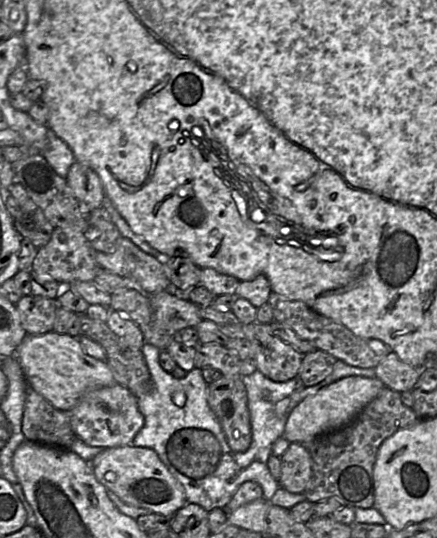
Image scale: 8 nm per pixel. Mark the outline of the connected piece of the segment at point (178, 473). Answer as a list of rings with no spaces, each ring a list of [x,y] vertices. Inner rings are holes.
[[[144,343],[141,350],[152,379],[153,388],[149,393],[138,397],[138,408],[144,417],[144,424],[133,438],[131,445],[153,449],[170,473],[183,486],[187,503],[198,504],[208,512],[214,508],[224,508],[231,501],[240,485],[246,481],[258,483],[263,490],[263,498],[271,500],[280,485],[278,481],[273,478],[269,470],[268,459],[272,454],[273,444],[278,438],[284,435],[285,425],[292,410],[306,397],[315,394],[321,388],[341,378],[348,376],[375,377],[374,368],[352,366],[342,360],[337,360],[335,362],[332,373],[323,381],[314,386],[305,387],[301,392],[295,390],[296,383],[301,380],[299,375],[285,382],[274,382],[258,370],[250,375],[242,376],[242,381],[247,390],[248,409],[250,412],[252,429],[252,442],[246,451],[236,452],[228,445],[222,427],[208,404],[208,384],[202,376],[202,369],[194,367],[191,371],[187,372],[184,378],[177,379],[160,366],[159,354],[161,350],[159,348],[148,343]],[[265,389],[270,391],[269,400],[264,399],[262,396],[262,391]],[[175,391],[184,392],[186,402],[183,407],[178,407],[174,404],[172,395]],[[287,397],[290,398],[287,410],[282,416],[276,416],[276,403]]]

